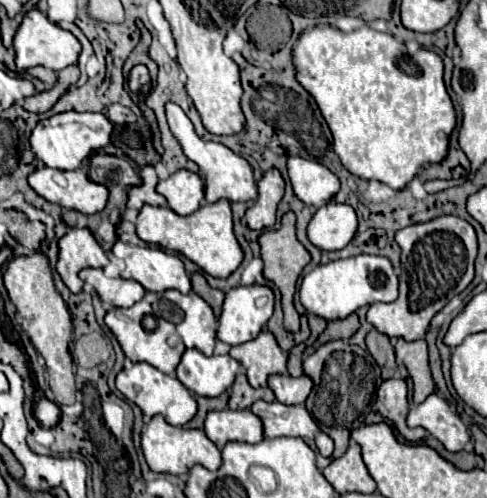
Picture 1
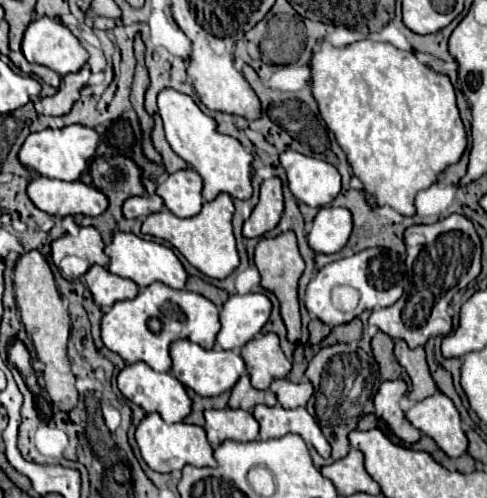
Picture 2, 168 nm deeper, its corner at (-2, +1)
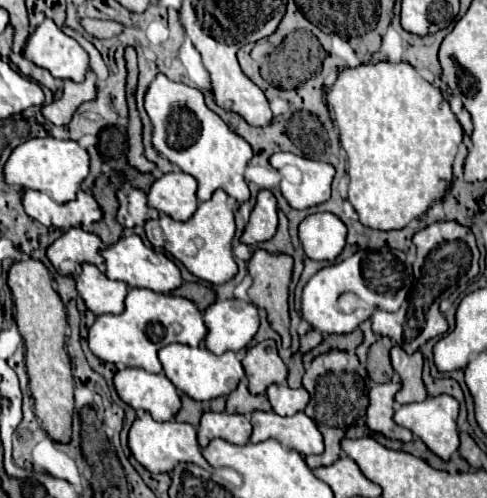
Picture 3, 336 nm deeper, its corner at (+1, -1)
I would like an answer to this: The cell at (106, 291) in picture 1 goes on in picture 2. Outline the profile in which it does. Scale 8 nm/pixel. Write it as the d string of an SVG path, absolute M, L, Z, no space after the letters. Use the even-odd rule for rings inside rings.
M92 265L82 280L102 309L110 309L114 303L130 301L138 295L138 287L132 283L132 279L112 275L106 267L100 265Z

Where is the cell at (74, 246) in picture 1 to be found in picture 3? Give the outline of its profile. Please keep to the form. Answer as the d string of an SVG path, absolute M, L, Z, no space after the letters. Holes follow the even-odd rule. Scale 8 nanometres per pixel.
M75 227L75 229L69 229L67 233L63 233L59 239L55 239L53 245L49 245L49 249L47 249L47 259L53 263L53 267L55 267L58 272L61 271L61 263L65 263L65 261L75 263L73 275L76 275L76 272L81 271L81 263L93 263L93 265L97 265L99 269L103 269L103 257L101 257L101 251L103 251L103 249L105 249L105 243L103 243L95 233L87 233L87 231L83 231L81 227Z

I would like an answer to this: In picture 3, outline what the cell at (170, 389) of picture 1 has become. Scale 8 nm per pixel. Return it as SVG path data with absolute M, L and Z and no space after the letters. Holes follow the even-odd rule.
M121 369L115 373L115 389L129 407L151 413L155 421L171 421L181 409L175 385L163 375L143 369Z

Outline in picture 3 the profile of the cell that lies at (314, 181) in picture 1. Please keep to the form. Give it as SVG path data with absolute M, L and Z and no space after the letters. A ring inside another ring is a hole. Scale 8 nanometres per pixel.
M275 153L269 159L283 177L279 189L293 209L307 209L331 197L333 165L299 157L295 153Z

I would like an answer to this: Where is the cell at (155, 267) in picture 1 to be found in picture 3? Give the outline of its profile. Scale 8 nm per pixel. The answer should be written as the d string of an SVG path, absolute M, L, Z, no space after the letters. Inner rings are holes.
M139 235L121 237L115 245L107 247L101 255L103 255L105 267L107 267L105 275L109 279L117 279L117 281L127 283L127 287L151 289L151 291L157 291L157 293L171 293L173 289L177 289L183 283L177 265L169 257L165 257L163 253L159 253L151 247L145 247L145 243L141 241Z

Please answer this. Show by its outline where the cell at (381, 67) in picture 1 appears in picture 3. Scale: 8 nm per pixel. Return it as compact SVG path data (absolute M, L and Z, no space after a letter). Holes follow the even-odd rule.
M377 63L357 69L341 69L333 89L325 93L327 105L335 117L341 147L347 153L349 203L365 227L391 231L403 229L413 219L423 217L439 201L453 181L453 159L461 143L461 125L457 123L443 95L427 83L409 63Z

